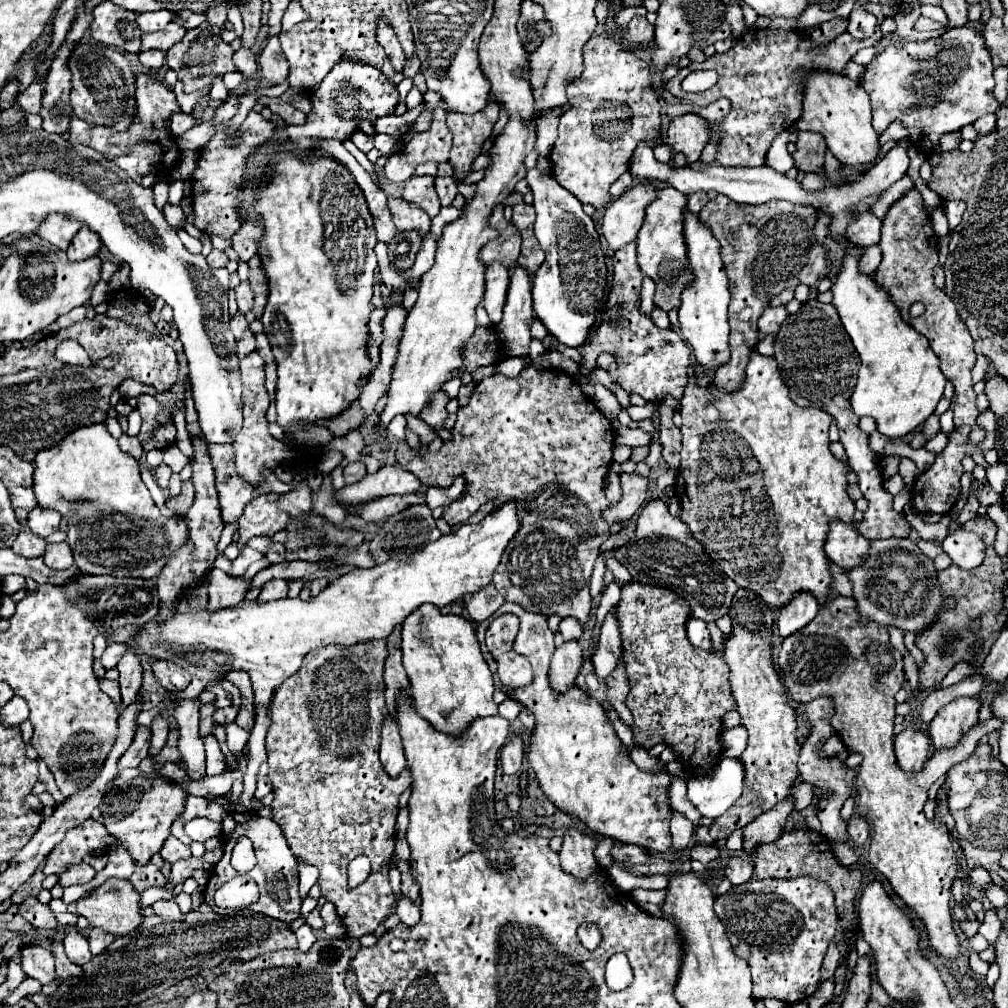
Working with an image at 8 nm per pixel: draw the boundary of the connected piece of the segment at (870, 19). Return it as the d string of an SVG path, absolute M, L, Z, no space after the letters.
M855 2L855 8L849 14L847 32L851 36L855 36L855 38L867 38L867 36L871 36L875 32L875 26L877 26L877 18L867 14L867 10L859 2Z

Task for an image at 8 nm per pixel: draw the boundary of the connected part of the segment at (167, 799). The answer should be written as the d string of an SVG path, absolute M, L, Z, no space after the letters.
M133 778L119 786L113 792L107 792L105 802L99 806L103 824L107 826L107 832L115 834L119 842L123 842L133 856L135 862L149 862L149 858L161 850L163 842L171 834L173 820L185 810L187 794L181 788L179 782L173 782L169 778Z

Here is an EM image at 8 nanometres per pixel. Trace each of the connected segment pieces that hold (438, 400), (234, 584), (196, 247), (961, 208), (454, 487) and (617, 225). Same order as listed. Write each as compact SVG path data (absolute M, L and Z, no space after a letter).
M437 394L435 396L435 402L427 408L427 410L423 410L423 414L421 414L421 420L425 420L429 426L433 426L433 428L441 428L443 426L443 422L445 422L445 418L449 416L449 412L447 412L447 402L449 402L449 396L445 396L445 394Z
M213 568L209 574L209 602L207 602L207 610L209 612L217 612L223 608L231 608L235 604L239 604L245 598L249 584L243 578L233 578L229 574L225 574L219 568Z
M177 228L177 234L179 234L179 238L181 238L181 242L183 242L183 246L191 252L191 254L199 254L201 252L201 242L197 240L197 238L193 238L193 236L189 236L183 228Z
M945 200L943 202L943 212L949 220L949 228L953 230L961 222L961 216L965 212L965 204L961 200Z
M463 477L455 479L449 488L427 488L427 506L433 510L437 506L447 506L457 500L465 489Z
M637 184L611 202L601 220L601 230L611 250L619 250L629 242L635 242L645 218L645 208L653 198L653 184Z

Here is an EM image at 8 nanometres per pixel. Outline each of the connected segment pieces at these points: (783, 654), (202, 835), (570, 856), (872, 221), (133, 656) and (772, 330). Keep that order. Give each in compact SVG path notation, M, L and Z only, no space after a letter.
M837 596L829 598L825 604L821 604L817 616L799 632L787 636L779 646L779 668L781 678L787 690L787 696L791 700L807 700L807 698L819 698L827 696L835 702L835 714L831 718L831 726L837 732L837 736L843 740L845 748L849 752L857 752L863 756L861 766L857 768L855 778L855 790L857 790L857 810L867 822L873 822L873 836L869 846L869 862L875 870L879 870L897 896L919 916L919 920L925 926L929 948L947 960L955 960L959 956L959 936L953 930L953 918L951 918L951 884L957 876L959 862L953 850L951 834L947 826L943 826L939 820L927 820L923 814L923 806L927 802L927 790L929 786L943 776L953 764L965 760L975 746L979 744L981 736L999 730L999 718L991 718L983 726L971 728L967 736L963 736L963 742L955 746L953 750L935 750L935 756L929 760L929 770L921 772L905 772L895 762L893 752L893 718L895 718L895 692L903 686L905 674L903 674L903 658L901 654L889 644L889 632L885 626L875 626L863 620L863 616L857 614L853 598Z
M193 818L191 822L187 822L183 826L183 830L191 840L205 842L205 840L221 834L221 824L213 822L213 820L207 820L207 818Z
M567 828L563 834L563 848L559 850L561 866L575 878L587 878L599 864L593 856L597 840L579 828Z
M867 212L867 214L861 214L857 222L853 222L847 228L847 236L855 244L871 246L879 242L879 230L881 230L881 220L873 212Z
M127 646L127 652L117 664L117 670L121 684L121 700L123 700L121 708L125 708L127 704L135 702L135 696L141 690L141 662L139 662L139 654L131 646Z
M767 306L763 316L759 318L759 330L763 334L777 334L779 326L783 324L783 320L787 318L787 308L785 306Z

